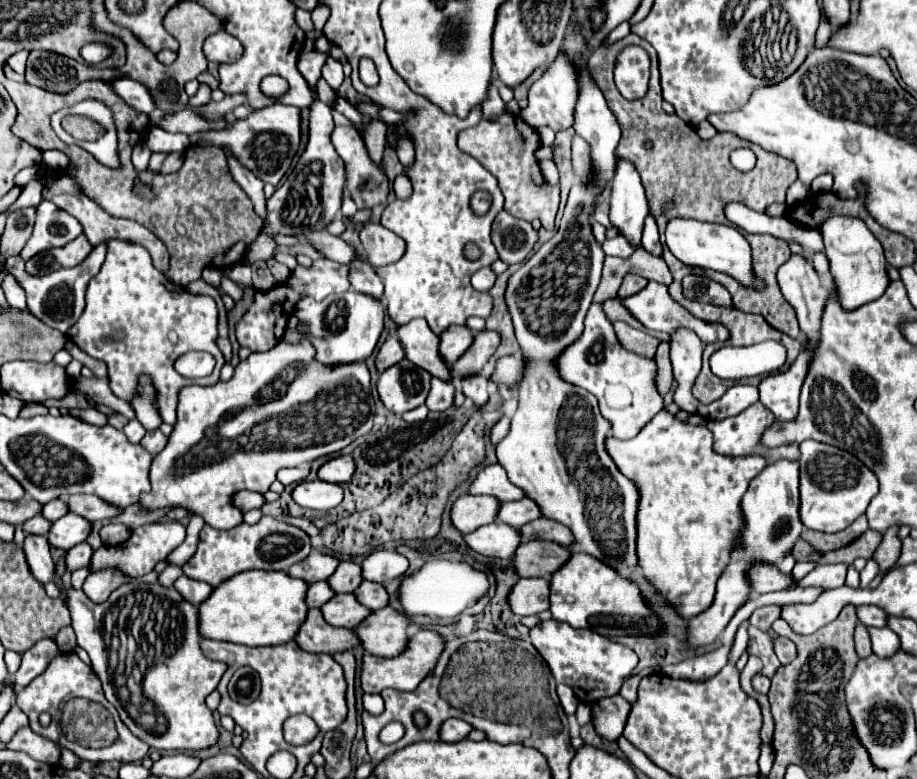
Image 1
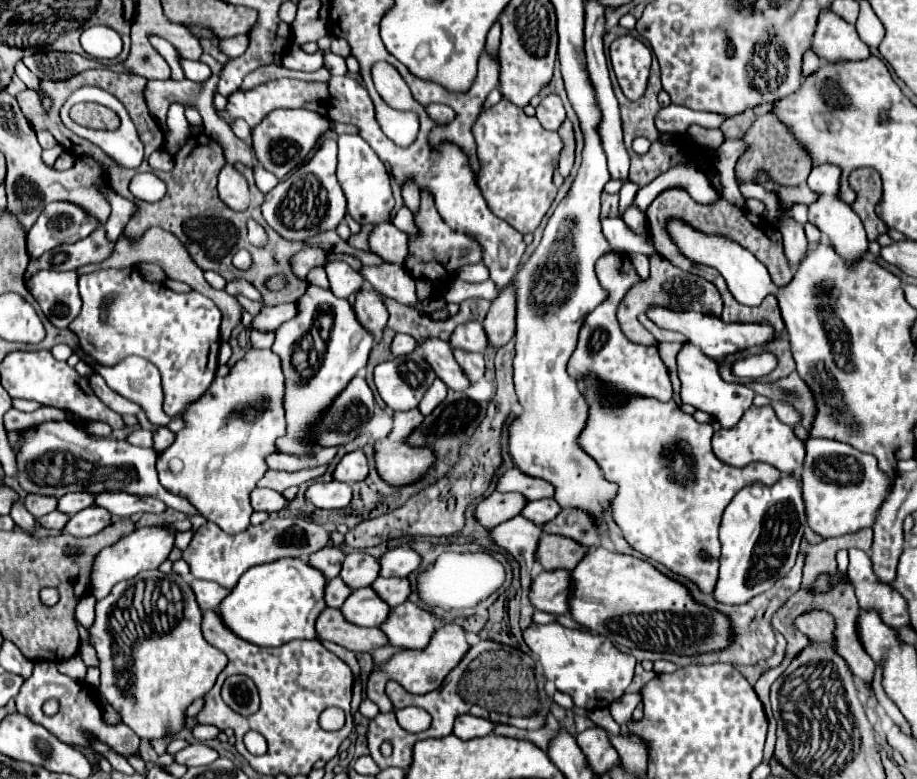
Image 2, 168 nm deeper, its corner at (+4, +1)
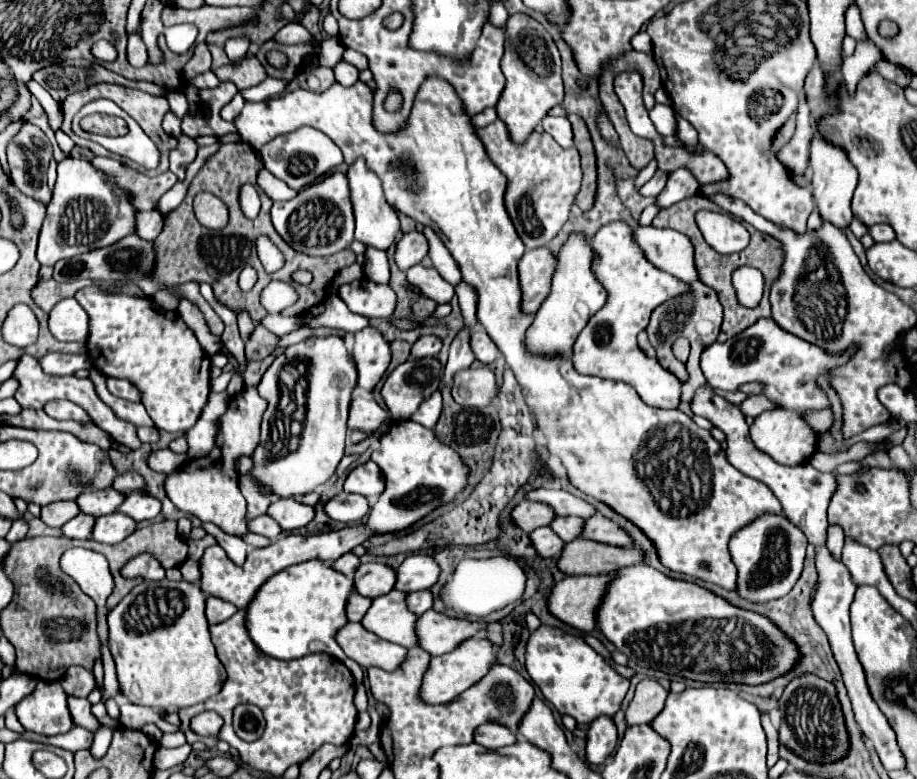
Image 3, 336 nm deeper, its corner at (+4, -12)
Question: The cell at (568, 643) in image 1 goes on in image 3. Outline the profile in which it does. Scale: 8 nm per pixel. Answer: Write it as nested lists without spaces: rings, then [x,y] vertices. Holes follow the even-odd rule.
[[[539,626],[531,632],[525,666],[545,700],[561,714],[573,716],[579,724],[591,724],[599,716],[613,718],[621,710],[621,702],[629,690],[629,680],[619,676],[589,644],[575,634],[567,634],[551,626]]]

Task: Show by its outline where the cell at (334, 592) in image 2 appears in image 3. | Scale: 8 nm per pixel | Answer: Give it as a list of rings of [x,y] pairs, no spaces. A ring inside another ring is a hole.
[[[353,592],[347,600],[347,620],[349,622],[361,622],[363,614],[367,612],[367,608],[371,606],[371,600],[365,596],[359,596],[357,592]]]

